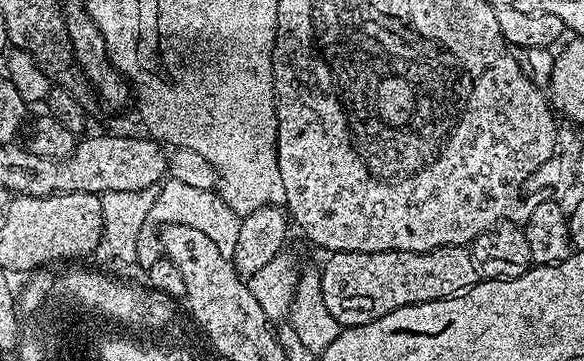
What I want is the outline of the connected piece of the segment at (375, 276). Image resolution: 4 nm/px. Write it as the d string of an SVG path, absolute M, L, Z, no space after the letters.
M449 245L423 253L405 253L391 249L383 253L330 253L327 258L320 266L320 291L324 295L324 307L328 307L328 315L332 315L332 319L336 319L342 327L372 323L380 319L380 315L388 315L388 311L396 311L405 305L456 297L477 285L480 280L476 263L469 248L464 245Z

